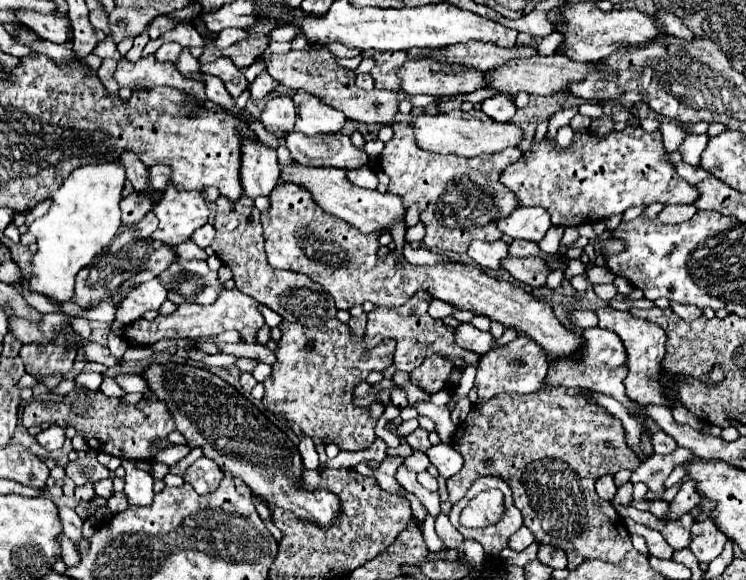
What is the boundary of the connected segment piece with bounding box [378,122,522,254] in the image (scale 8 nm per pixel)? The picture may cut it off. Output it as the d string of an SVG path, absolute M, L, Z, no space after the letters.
M398 122L392 128L394 138L384 146L378 164L390 176L388 192L402 196L406 208L418 204L420 220L426 226L426 248L464 254L472 240L500 240L504 234L498 230L498 220L508 218L518 208L518 198L500 182L500 174L522 156L510 156L510 150L476 158L436 154L418 146L410 122Z

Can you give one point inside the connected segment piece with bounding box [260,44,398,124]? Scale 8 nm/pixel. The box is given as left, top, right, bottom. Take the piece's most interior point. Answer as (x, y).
(315, 70)

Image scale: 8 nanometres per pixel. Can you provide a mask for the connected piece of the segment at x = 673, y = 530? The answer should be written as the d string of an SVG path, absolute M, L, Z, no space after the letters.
M632 506L618 508L618 512L624 518L630 516L634 522L644 524L644 526L648 526L652 530L658 530L674 550L686 548L688 542L690 542L690 526L693 524L693 516L690 513L684 514L678 520L662 520L662 518L656 518L650 512L642 512L642 510L636 510Z

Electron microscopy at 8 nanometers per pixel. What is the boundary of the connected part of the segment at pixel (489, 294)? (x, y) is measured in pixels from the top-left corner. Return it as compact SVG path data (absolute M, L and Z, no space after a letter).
M280 182L270 194L272 206L262 212L266 256L272 268L298 270L318 282L336 300L338 310L350 310L356 304L370 300L376 306L400 306L412 298L418 290L430 290L432 298L446 300L460 310L472 310L484 314L490 320L502 322L506 328L516 328L528 334L542 346L548 358L574 354L582 338L564 328L552 314L548 302L536 300L522 288L496 280L472 264L438 264L438 266L412 266L406 260L398 260L396 252L390 252L384 260L376 258L378 234L366 236L348 222L326 214L310 196L304 186Z

